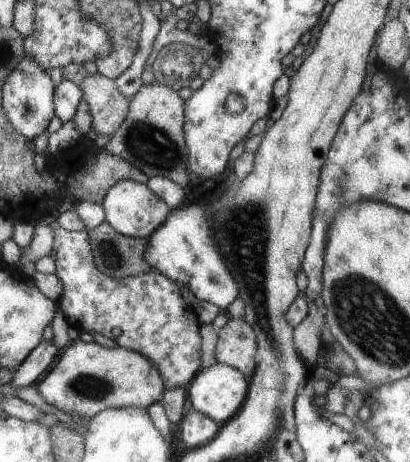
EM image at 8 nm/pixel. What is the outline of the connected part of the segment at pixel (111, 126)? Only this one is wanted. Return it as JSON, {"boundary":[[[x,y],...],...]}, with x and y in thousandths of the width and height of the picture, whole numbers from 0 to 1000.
{"boundary":[[[244,158],[210,162],[193,182],[224,245],[224,273],[251,292],[273,294],[307,251],[317,212],[290,199],[283,175]]]}

